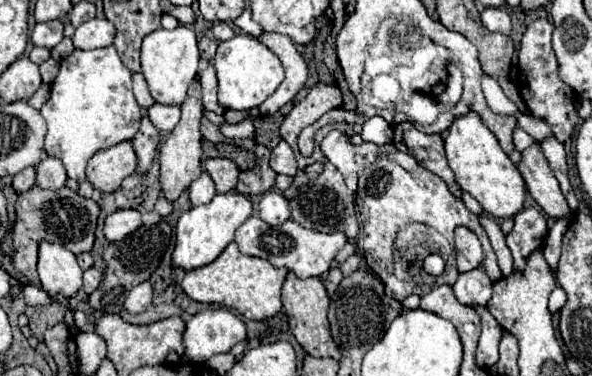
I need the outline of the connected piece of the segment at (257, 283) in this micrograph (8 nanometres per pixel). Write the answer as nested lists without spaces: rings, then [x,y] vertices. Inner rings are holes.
[[[232,241],[212,263],[186,271],[186,277],[182,279],[182,289],[190,299],[198,303],[216,303],[226,309],[238,311],[246,319],[260,321],[274,317],[282,309],[280,289],[286,279],[286,273],[286,267],[278,269],[270,265],[266,259],[242,255],[238,251],[238,245]]]

